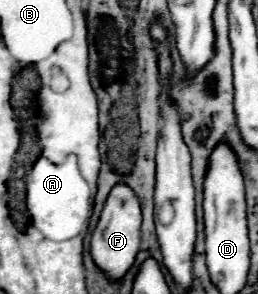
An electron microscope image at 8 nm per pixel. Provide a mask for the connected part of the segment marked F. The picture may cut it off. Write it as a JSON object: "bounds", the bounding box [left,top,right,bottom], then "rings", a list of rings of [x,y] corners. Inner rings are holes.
{"bounds":[90,184,142,278],"rings":[[[116,184],[106,200],[98,226],[94,228],[90,238],[92,260],[106,274],[106,278],[122,278],[122,274],[126,274],[126,270],[132,268],[136,254],[140,250],[140,224],[142,224],[142,214],[136,194],[132,192],[130,186]]]}

